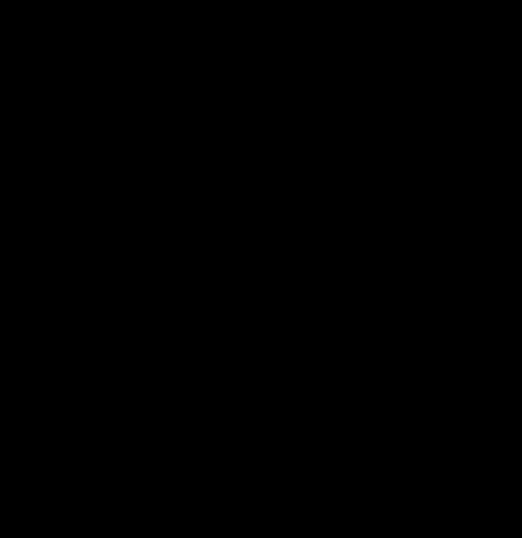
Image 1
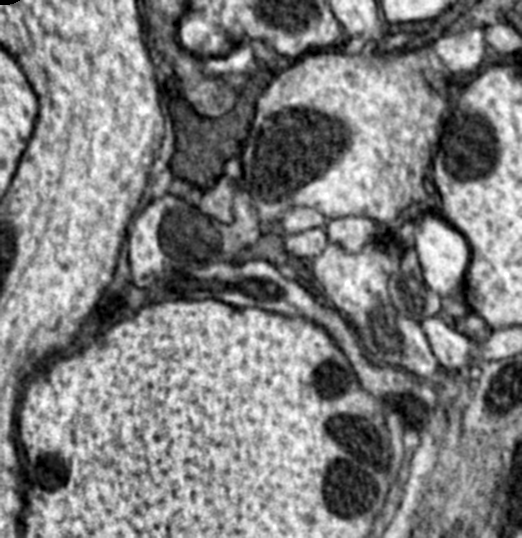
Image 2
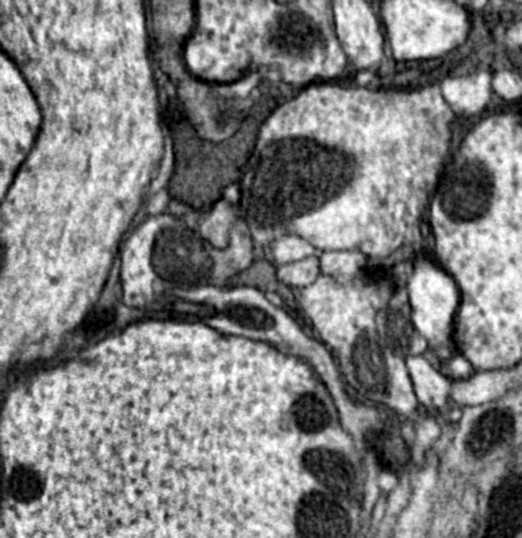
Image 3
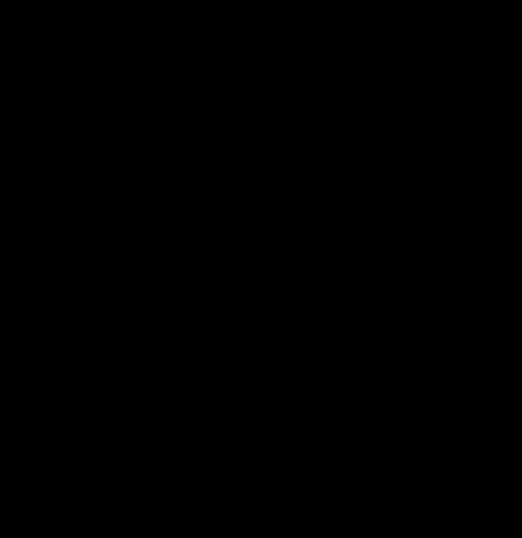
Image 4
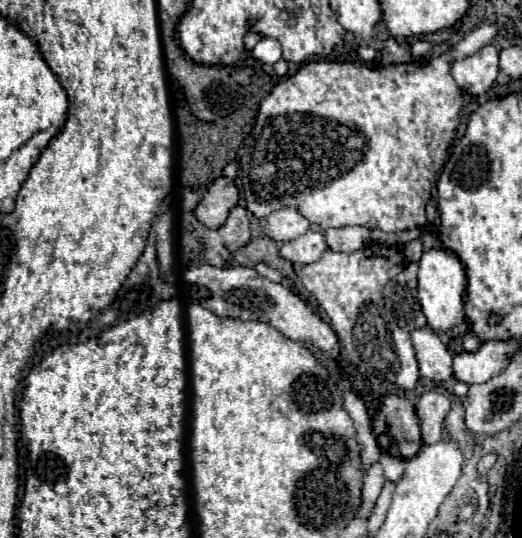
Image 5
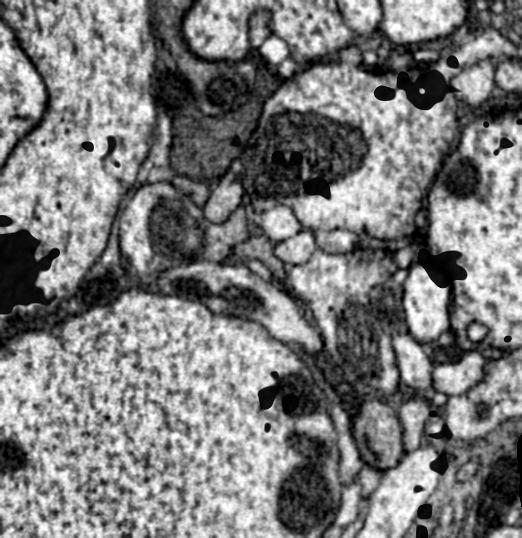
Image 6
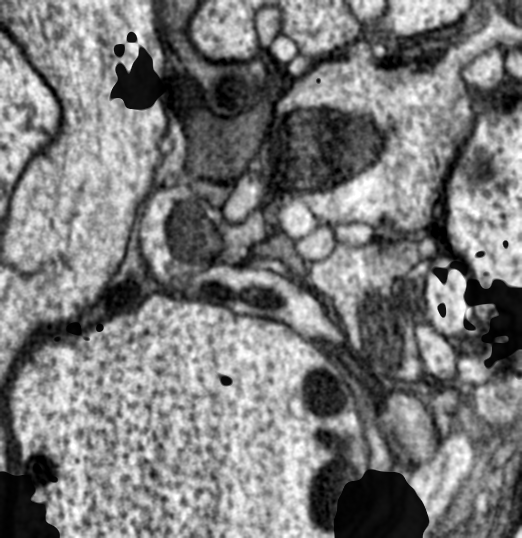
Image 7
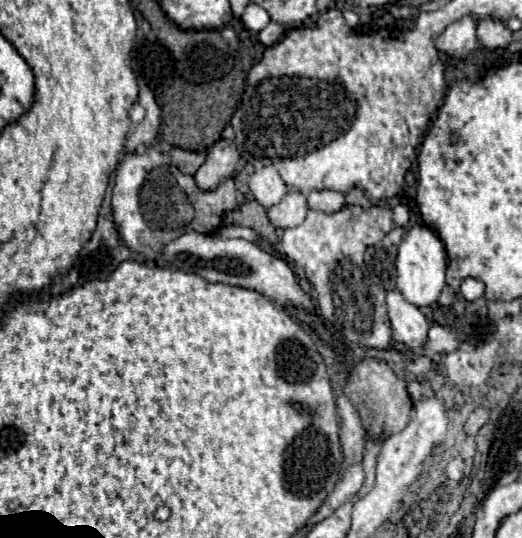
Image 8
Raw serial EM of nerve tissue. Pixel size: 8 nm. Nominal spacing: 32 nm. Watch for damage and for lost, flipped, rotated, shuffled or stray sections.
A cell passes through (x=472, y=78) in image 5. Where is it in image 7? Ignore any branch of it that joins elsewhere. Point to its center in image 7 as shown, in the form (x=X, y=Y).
(x=486, y=73)

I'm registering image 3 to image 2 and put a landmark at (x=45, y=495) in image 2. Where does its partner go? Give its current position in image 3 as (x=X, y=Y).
(x=18, y=507)

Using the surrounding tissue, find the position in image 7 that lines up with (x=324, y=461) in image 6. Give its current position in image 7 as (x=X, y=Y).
(x=355, y=457)

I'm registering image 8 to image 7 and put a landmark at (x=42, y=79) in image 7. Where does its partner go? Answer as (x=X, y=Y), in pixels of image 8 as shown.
(x=13, y=47)

